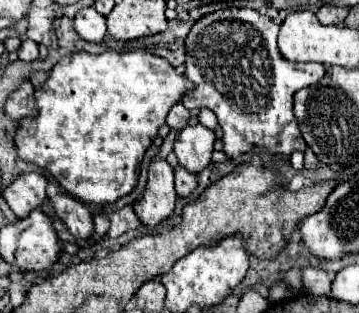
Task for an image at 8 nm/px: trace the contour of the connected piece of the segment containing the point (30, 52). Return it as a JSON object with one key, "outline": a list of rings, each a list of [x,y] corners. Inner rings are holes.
{"outline":[[[24,37],[22,45],[18,49],[18,57],[22,61],[34,61],[34,59],[38,59],[38,43],[34,43],[28,37]]]}

